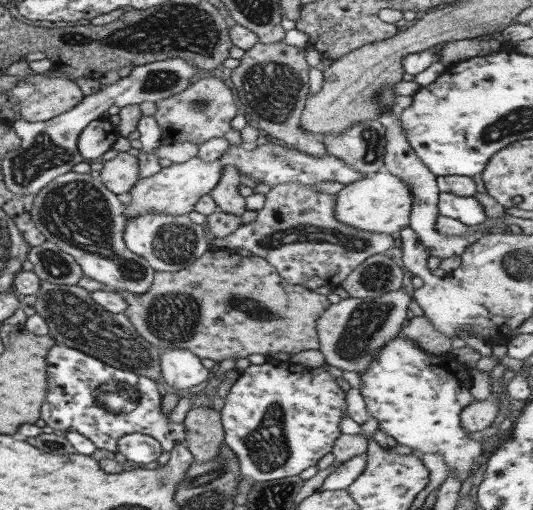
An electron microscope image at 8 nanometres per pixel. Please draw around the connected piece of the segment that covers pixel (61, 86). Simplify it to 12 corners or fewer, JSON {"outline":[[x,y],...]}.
{"outline":[[30,76],[16,107],[27,122],[50,120],[84,97],[76,81]]}

